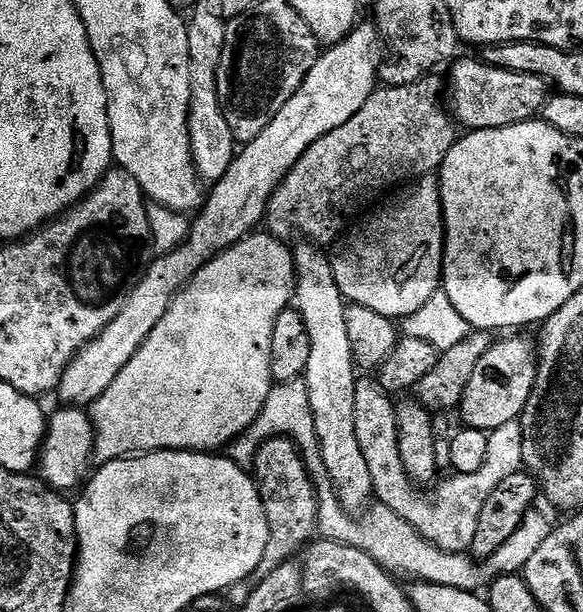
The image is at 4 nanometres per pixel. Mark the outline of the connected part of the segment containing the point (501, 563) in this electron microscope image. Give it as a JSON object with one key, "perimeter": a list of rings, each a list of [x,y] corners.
{"perimeter":[[[301,379],[278,382],[272,388],[269,399],[265,399],[265,407],[257,415],[257,419],[241,436],[235,438],[229,446],[231,460],[244,467],[250,466],[255,459],[255,452],[259,450],[270,437],[289,437],[299,447],[307,469],[311,472],[311,480],[315,483],[315,490],[319,492],[319,523],[318,532],[328,541],[340,541],[346,545],[357,547],[365,551],[378,563],[380,567],[396,574],[408,573],[420,582],[428,585],[443,587],[457,587],[461,591],[479,593],[492,585],[498,577],[515,575],[522,570],[527,560],[528,550],[518,545],[518,540],[505,542],[499,550],[489,558],[476,560],[470,552],[450,553],[437,547],[432,541],[427,541],[413,526],[397,511],[375,503],[354,521],[352,514],[344,509],[339,501],[339,494],[335,492],[323,462],[323,455],[319,450],[317,431],[313,423],[313,411],[309,407],[309,391],[307,384]]]}

